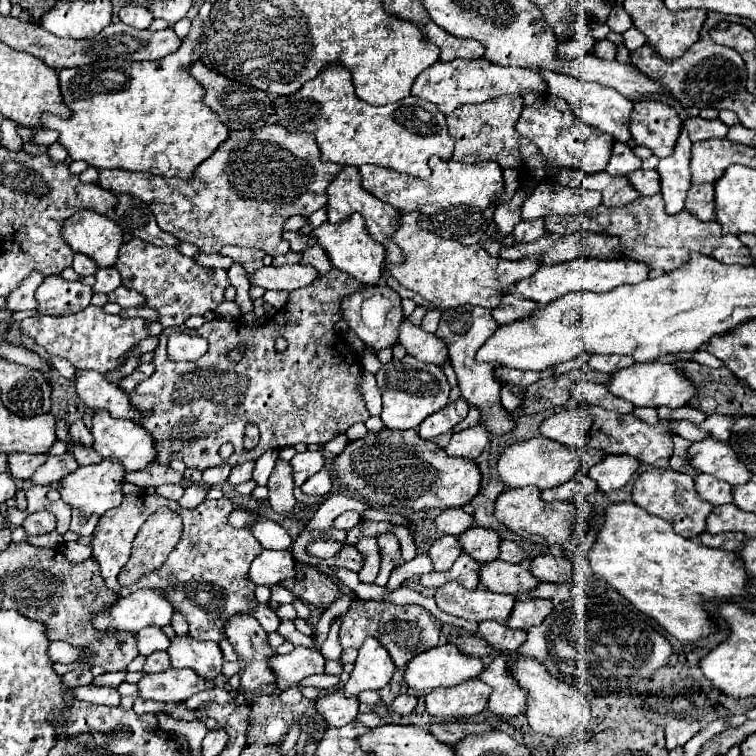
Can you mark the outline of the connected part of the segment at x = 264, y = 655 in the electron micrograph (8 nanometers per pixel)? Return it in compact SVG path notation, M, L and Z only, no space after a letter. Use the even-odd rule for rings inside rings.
M234 616L234 620L228 620L226 636L240 660L246 662L242 674L246 694L256 692L260 684L276 684L276 674L270 672L268 664L276 656L276 650L268 646L268 636L254 616Z

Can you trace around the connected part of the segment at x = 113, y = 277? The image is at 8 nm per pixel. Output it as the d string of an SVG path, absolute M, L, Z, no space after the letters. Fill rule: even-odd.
M110 268L110 272L96 272L96 284L94 284L94 292L114 292L118 286L122 284L120 274L116 268Z

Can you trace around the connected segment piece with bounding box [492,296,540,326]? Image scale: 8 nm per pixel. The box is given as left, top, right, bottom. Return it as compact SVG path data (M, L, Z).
M506 296L506 300L502 300L502 308L496 308L492 314L498 320L498 324L512 324L516 320L528 318L532 312L536 312L540 306L534 304L532 300L526 298L518 298L518 296Z

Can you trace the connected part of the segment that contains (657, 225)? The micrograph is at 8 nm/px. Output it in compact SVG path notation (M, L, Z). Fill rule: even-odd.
M662 194L654 196L640 196L638 200L620 206L620 208L594 208L586 214L576 216L562 216L562 218L548 218L546 220L548 232L558 234L570 234L576 230L590 230L600 234L610 234L620 238L620 250L624 258L632 260L646 260L652 270L670 272L676 268L682 268L690 260L690 252L708 254L724 264L752 264L750 250L734 236L734 234L722 234L718 222L702 222L694 218L688 210L682 210L680 214L666 214L664 212L664 200Z

